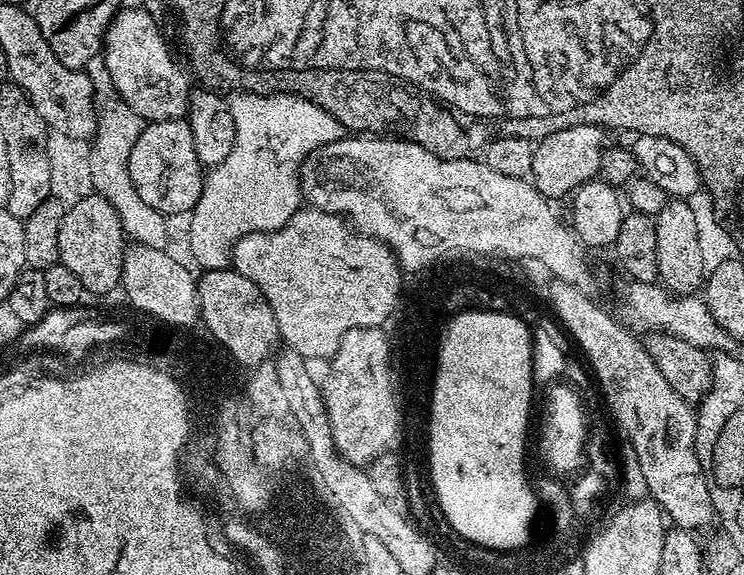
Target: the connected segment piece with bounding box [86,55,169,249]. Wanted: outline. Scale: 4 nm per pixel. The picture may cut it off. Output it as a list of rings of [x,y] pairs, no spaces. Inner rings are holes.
[[[103,55],[95,56],[88,63],[86,73],[93,86],[92,100],[96,109],[96,131],[90,140],[89,150],[90,175],[95,191],[114,206],[131,241],[151,248],[167,249],[169,221],[161,212],[154,210],[154,206],[146,206],[138,190],[134,190],[134,182],[130,182],[130,150],[134,150],[134,142],[138,142],[138,134],[142,134],[146,121],[130,110],[130,106],[126,106],[118,94],[110,78],[110,70],[106,70]]]

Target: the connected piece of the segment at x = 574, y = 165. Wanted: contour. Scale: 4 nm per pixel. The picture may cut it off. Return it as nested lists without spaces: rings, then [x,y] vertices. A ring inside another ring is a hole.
[[[579,124],[566,130],[558,130],[558,134],[550,134],[545,140],[539,141],[535,145],[530,175],[534,187],[549,198],[564,195],[567,197],[581,184],[597,179],[601,175],[606,151],[604,132],[605,129],[598,124]]]

